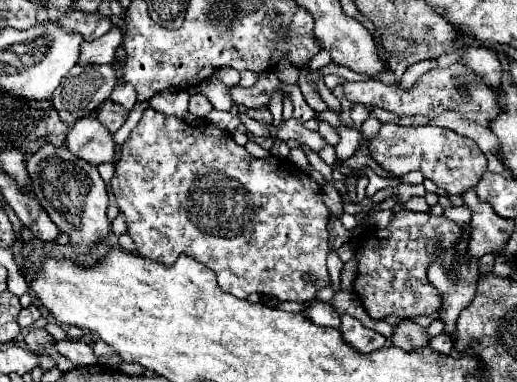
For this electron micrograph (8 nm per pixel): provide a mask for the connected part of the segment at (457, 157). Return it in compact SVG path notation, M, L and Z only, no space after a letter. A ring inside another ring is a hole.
M385 123L379 129L377 139L371 141L369 151L371 157L389 173L401 177L409 171L421 171L427 179L431 179L437 187L443 187L451 195L461 195L463 189L475 187L481 179L481 173L487 171L487 159L473 139L435 125L403 127Z

